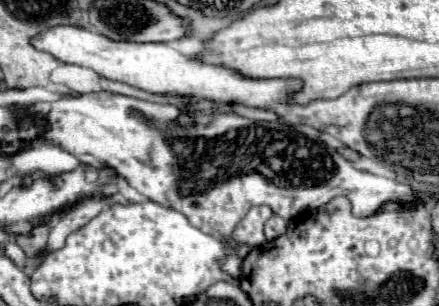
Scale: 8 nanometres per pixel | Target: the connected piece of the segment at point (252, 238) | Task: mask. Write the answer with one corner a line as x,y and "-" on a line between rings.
258,205
258,207
252,207
248,211
248,215
238,223
234,235
236,235
236,241
242,241
242,243
248,243
252,247
258,247
266,241
266,235
264,235
264,223
272,217
272,209
268,205

